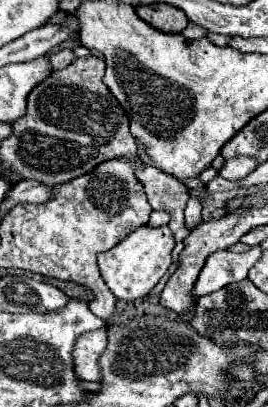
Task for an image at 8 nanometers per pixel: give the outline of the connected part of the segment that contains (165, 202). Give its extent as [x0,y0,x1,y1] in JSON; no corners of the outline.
[137,163,189,241]

